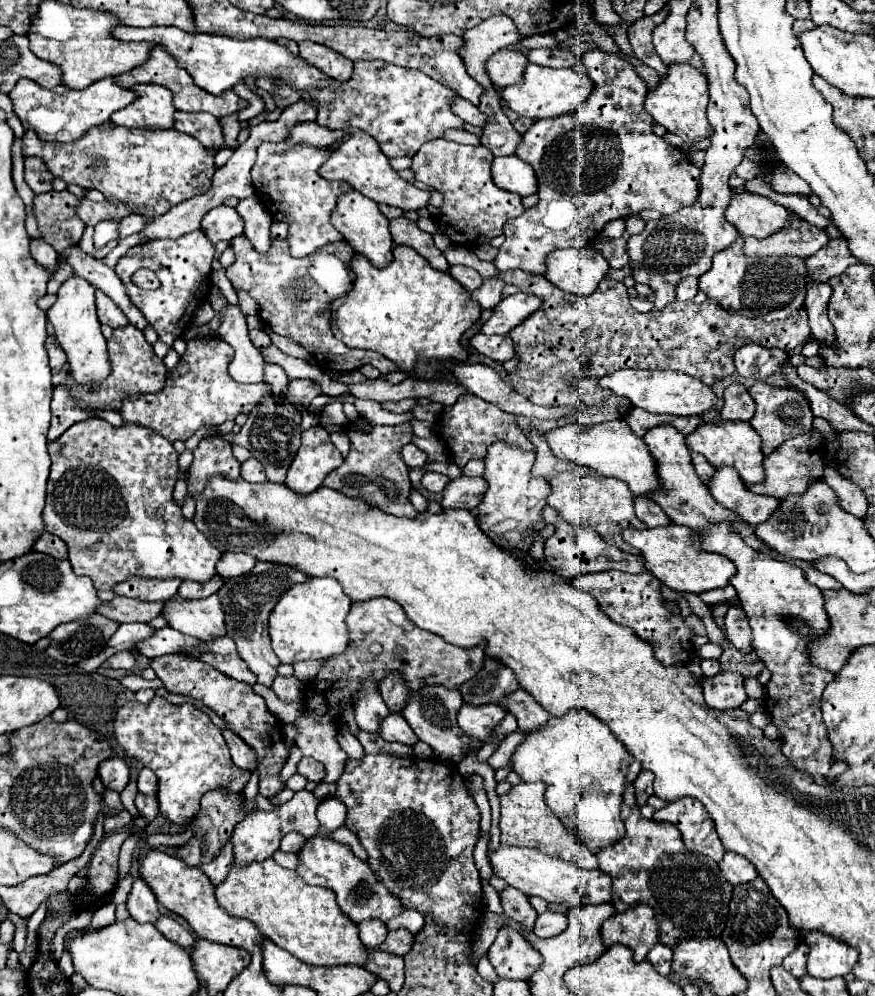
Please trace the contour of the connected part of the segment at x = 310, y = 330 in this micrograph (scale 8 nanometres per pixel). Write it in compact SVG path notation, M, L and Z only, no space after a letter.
M242 234L232 240L232 248L236 252L236 262L226 270L228 280L234 288L246 290L260 306L258 316L280 336L288 336L304 346L320 368L330 372L352 372L364 364L376 366L382 374L398 372L400 368L386 360L384 356L372 350L352 350L346 348L338 338L334 338L330 328L332 302L336 298L346 296L352 286L352 270L350 260L354 250L348 242L334 242L318 248L314 254L306 258L292 258L288 254L286 240L272 240L270 250L260 254L252 248L250 240Z

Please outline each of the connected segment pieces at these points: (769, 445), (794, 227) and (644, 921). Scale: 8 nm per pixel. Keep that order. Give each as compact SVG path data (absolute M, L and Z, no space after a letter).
M756 382L752 388L748 388L750 396L756 402L756 414L750 420L752 428L760 434L762 438L762 452L768 456L770 452L774 452L782 442L786 442L792 436L800 436L804 432L812 430L812 420L814 414L808 408L808 402L804 400L804 396L800 396L800 392L792 390L792 388L776 388L776 386L768 386L764 382Z
M798 214L790 216L790 222L778 230L776 234L756 240L746 238L744 240L744 252L748 256L800 256L808 258L814 252L818 252L826 242L828 234L826 230L820 230L806 220L802 220Z
M640 904L622 914L614 914L602 924L604 946L624 944L634 952L634 962L646 960L648 950L658 942L658 924L652 908Z

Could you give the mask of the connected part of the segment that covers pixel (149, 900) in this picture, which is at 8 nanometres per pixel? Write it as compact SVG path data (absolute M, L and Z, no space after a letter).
M142 878L134 882L126 906L130 916L140 924L156 924L160 918L160 906L156 902L156 896L152 896L152 890L142 882Z

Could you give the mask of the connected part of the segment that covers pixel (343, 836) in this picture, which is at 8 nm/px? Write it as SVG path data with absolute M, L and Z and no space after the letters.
M334 830L334 832L330 832L330 838L332 838L334 842L340 842L340 844L348 844L348 846L352 848L352 852L354 852L358 858L366 860L366 852L364 852L362 844L356 840L356 836L354 836L352 832L348 832L348 830Z

